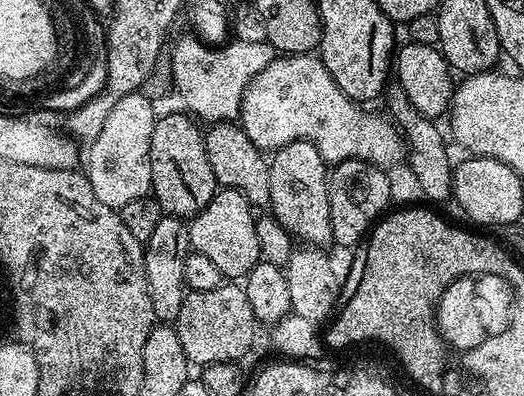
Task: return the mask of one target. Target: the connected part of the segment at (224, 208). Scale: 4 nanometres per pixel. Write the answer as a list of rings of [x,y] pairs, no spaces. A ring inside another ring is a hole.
[[[219,187],[212,202],[189,221],[190,247],[208,258],[224,278],[245,278],[262,260],[262,243],[256,238],[256,212],[240,194],[231,188]]]

